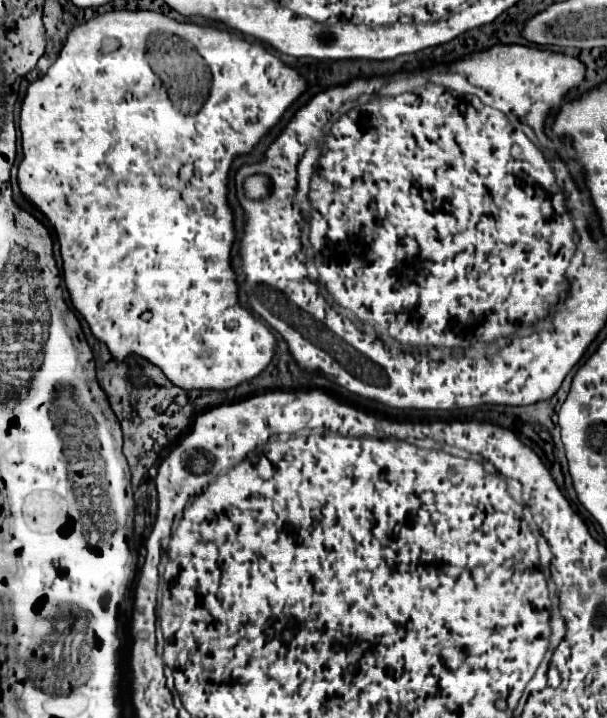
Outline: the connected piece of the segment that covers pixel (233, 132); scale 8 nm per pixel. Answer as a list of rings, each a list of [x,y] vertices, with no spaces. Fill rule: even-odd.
[[[127,10],[107,12],[107,14],[99,16],[99,18],[93,18],[93,20],[85,22],[83,26],[73,28],[73,30],[69,32],[69,36],[67,36],[67,42],[63,44],[63,50],[61,50],[57,62],[47,70],[47,74],[45,74],[41,80],[31,82],[31,86],[27,88],[27,94],[25,94],[25,98],[23,98],[23,104],[21,104],[21,122],[19,122],[19,126],[21,126],[21,138],[23,138],[23,162],[21,162],[21,166],[19,166],[19,186],[21,186],[23,196],[25,196],[31,204],[35,204],[35,206],[47,216],[47,220],[53,224],[53,228],[55,228],[55,232],[57,232],[57,240],[59,240],[61,256],[63,256],[63,276],[65,276],[65,284],[67,284],[67,288],[69,288],[71,302],[73,302],[75,310],[79,310],[79,312],[83,314],[83,318],[85,318],[85,320],[89,322],[89,326],[91,326],[91,332],[93,332],[101,342],[105,342],[105,344],[109,346],[111,354],[113,354],[117,360],[125,360],[125,358],[131,356],[131,354],[141,356],[141,358],[145,358],[145,360],[153,362],[155,366],[159,366],[159,368],[165,372],[165,376],[167,376],[173,384],[177,384],[177,386],[181,386],[181,388],[185,388],[185,390],[191,390],[191,388],[215,388],[215,390],[233,388],[233,386],[237,386],[239,382],[249,380],[249,378],[253,378],[253,376],[257,376],[259,372],[265,370],[265,366],[267,366],[269,360],[273,358],[275,338],[273,338],[273,334],[267,330],[265,324],[257,322],[249,310],[245,310],[245,308],[241,308],[241,306],[237,304],[237,284],[235,284],[235,274],[233,274],[231,264],[229,264],[229,254],[231,254],[231,244],[233,244],[233,240],[235,240],[235,232],[233,232],[233,214],[231,214],[231,210],[229,210],[229,206],[227,206],[227,172],[229,172],[231,160],[233,160],[237,154],[247,154],[247,152],[251,152],[251,148],[259,142],[259,138],[261,138],[263,134],[267,134],[269,128],[275,126],[275,124],[281,120],[283,112],[291,106],[291,102],[295,102],[295,100],[299,98],[299,94],[301,94],[303,90],[307,90],[307,82],[305,82],[293,68],[285,66],[281,60],[277,60],[273,54],[269,54],[269,52],[267,52],[263,46],[259,46],[257,42],[247,42],[247,40],[243,40],[243,38],[239,38],[239,36],[227,32],[227,30],[221,30],[221,28],[203,28],[203,26],[195,26],[195,24],[175,22],[175,20],[171,20],[171,18],[167,18],[167,16],[161,16],[161,14],[155,14],[155,12],[127,12]],[[181,38],[183,38],[183,40],[189,40],[189,44],[201,54],[201,58],[205,60],[205,64],[207,64],[207,68],[209,68],[209,72],[211,72],[211,82],[209,82],[209,72],[205,72],[205,64],[197,66],[195,70],[185,70],[185,82],[177,82],[177,88],[167,88],[167,86],[163,86],[161,80],[159,80],[161,72],[155,74],[155,72],[151,70],[149,64],[153,64],[153,56],[157,56],[157,62],[165,60],[165,64],[181,64],[181,56],[177,56],[177,52],[181,52]],[[205,86],[207,86],[207,90],[209,90],[209,96],[205,96],[205,100],[201,100],[201,108],[197,108],[197,112],[193,112],[193,108],[195,108],[195,98],[197,98],[197,88],[201,90],[201,88],[205,88]],[[185,164],[193,164],[193,166],[195,166],[195,168],[193,168],[193,176],[191,176],[187,182],[183,182],[183,180],[179,178],[179,172],[181,172],[181,168],[183,168]]]

